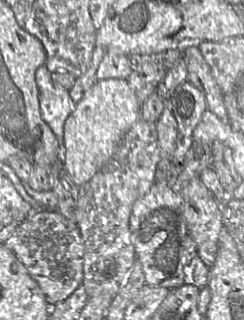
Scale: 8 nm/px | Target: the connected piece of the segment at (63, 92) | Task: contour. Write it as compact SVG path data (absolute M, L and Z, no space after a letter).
M43 64L36 71L35 81L39 89L41 116L57 138L60 159L62 160L64 124L69 115L75 110L76 102L72 100L67 89L52 81L51 76L52 73Z

